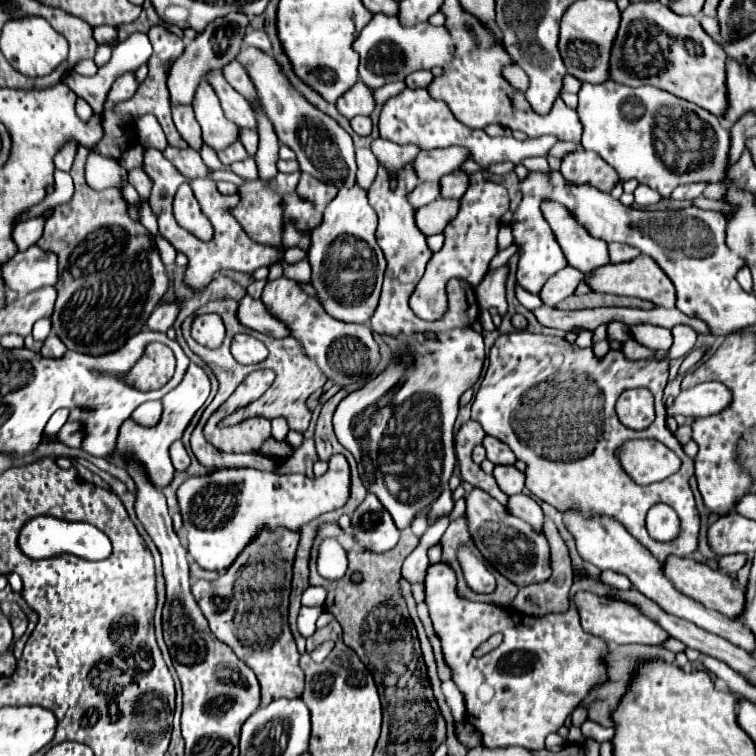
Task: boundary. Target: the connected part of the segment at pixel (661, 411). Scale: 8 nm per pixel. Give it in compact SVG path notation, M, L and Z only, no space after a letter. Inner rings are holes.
M510 332L502 334L490 350L488 372L472 400L472 418L482 424L488 436L500 438L518 460L526 462L526 488L534 496L552 504L558 512L576 510L588 518L610 516L660 562L666 562L668 556L690 556L698 548L700 532L700 514L690 490L694 460L685 454L676 436L666 428L666 408L662 404L666 384L666 360L632 362L626 360L620 350L610 350L604 358L598 358L592 348L580 348L560 336ZM636 386L646 386L656 398L656 420L642 432L624 428L614 410L616 398ZM628 436L660 440L680 458L680 470L648 486L626 478L616 450ZM660 502L674 508L682 522L682 534L676 542L654 542L646 532L646 512Z

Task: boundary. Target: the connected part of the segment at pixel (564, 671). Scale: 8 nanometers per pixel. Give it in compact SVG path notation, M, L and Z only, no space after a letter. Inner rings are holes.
M432 564L428 568L426 604L430 608L434 630L442 640L444 658L454 672L452 678L466 698L466 718L482 734L482 744L488 748L522 746L528 750L542 750L546 736L550 732L558 732L558 728L564 726L566 718L582 704L582 700L594 688L600 688L608 680L604 664L608 646L606 642L582 630L576 606L570 606L566 612L554 612L542 618L534 618L500 606L468 602L456 594L456 576L448 564ZM494 632L504 634L502 644L486 656L474 658L472 652Z

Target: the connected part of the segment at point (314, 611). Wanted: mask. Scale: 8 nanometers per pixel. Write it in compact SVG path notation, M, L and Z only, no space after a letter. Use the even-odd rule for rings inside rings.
M308 606L300 608L300 614L298 614L298 632L300 632L302 638L308 638L308 636L314 634L316 620L318 620L320 614L322 614L322 608L308 608Z

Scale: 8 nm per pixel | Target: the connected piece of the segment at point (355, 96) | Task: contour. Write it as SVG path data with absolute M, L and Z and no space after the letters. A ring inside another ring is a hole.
M356 82L344 96L338 98L336 106L348 120L352 120L358 114L368 116L376 108L376 102L374 102L374 96L372 96L372 88L364 86L364 82Z

